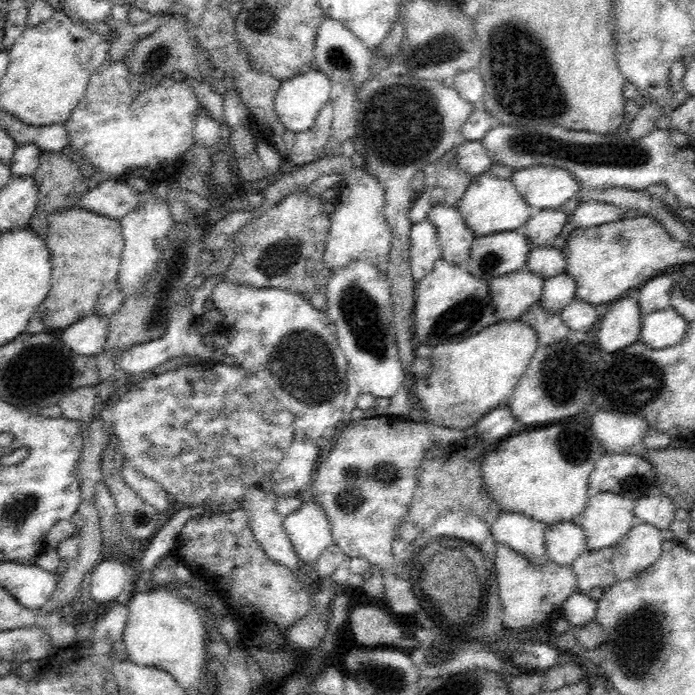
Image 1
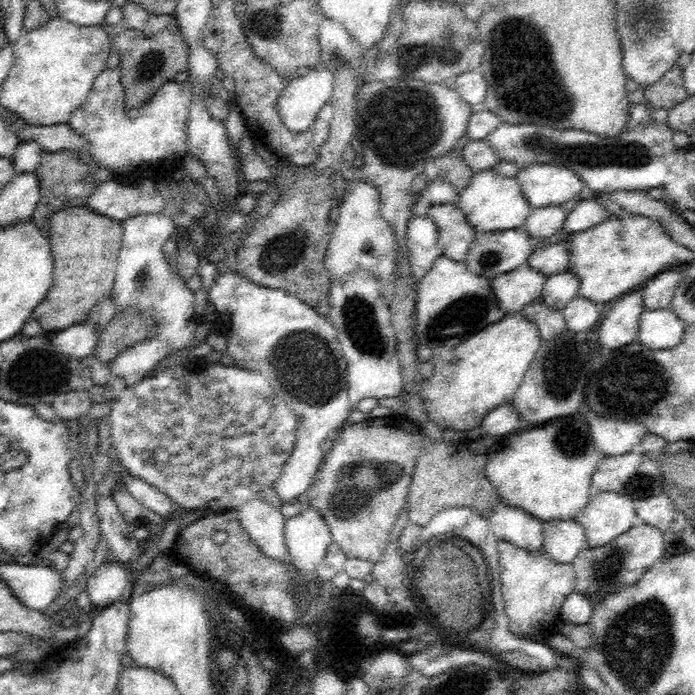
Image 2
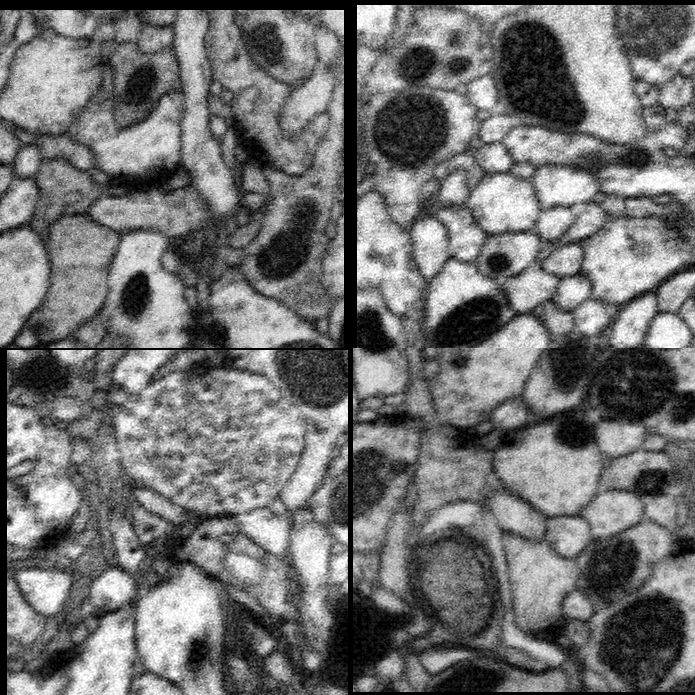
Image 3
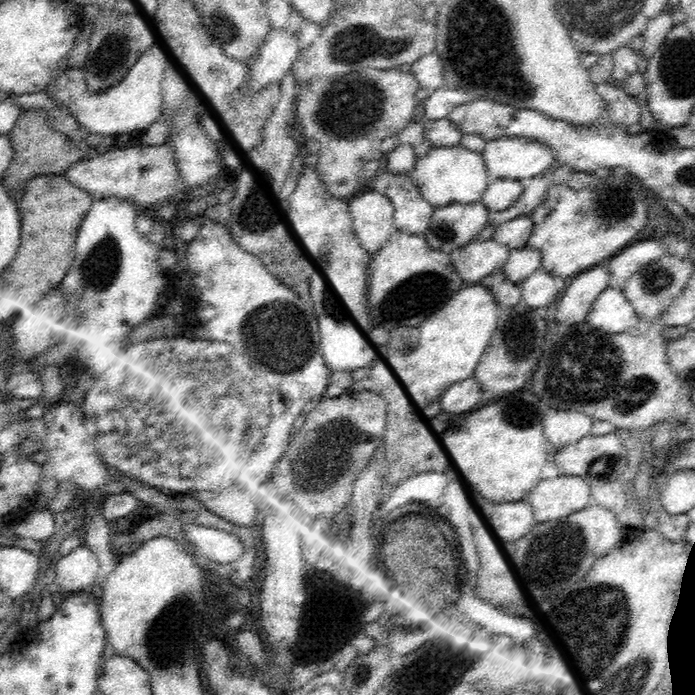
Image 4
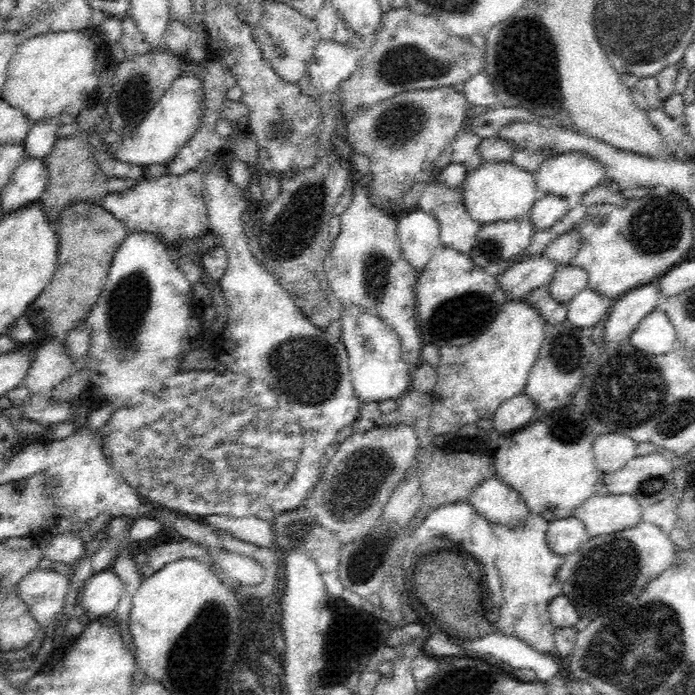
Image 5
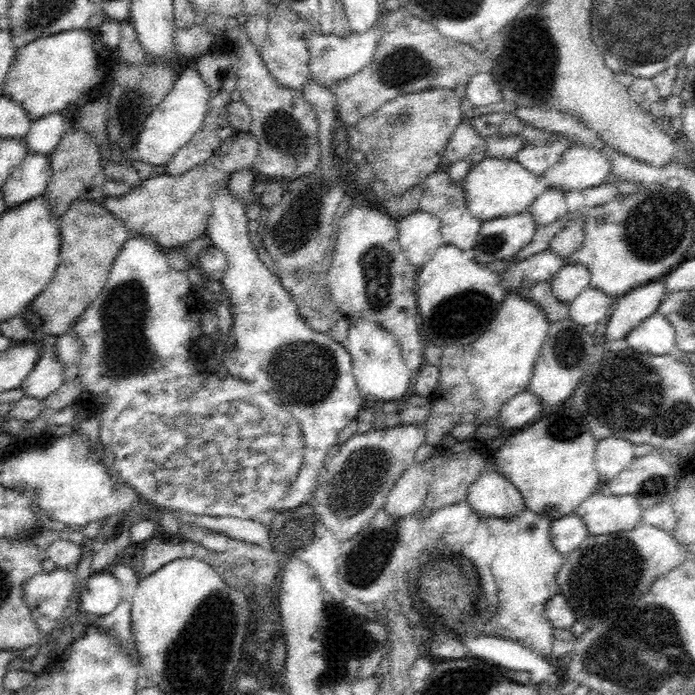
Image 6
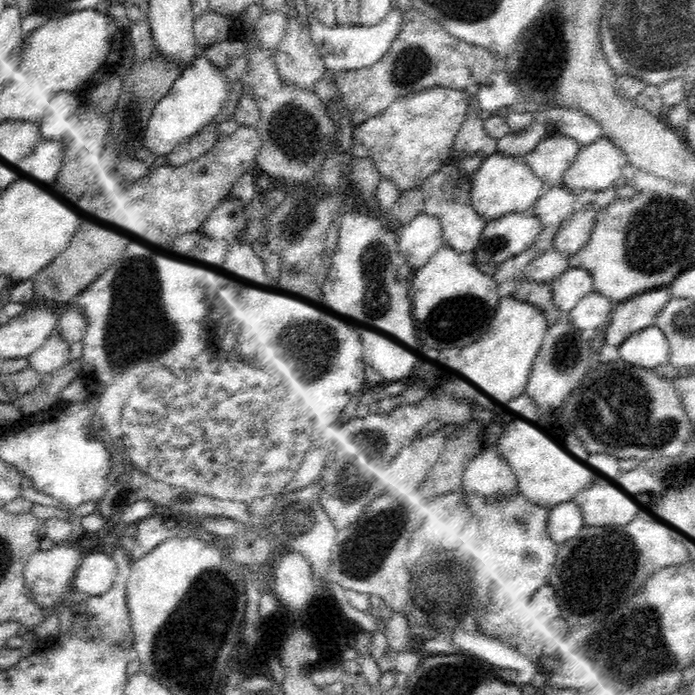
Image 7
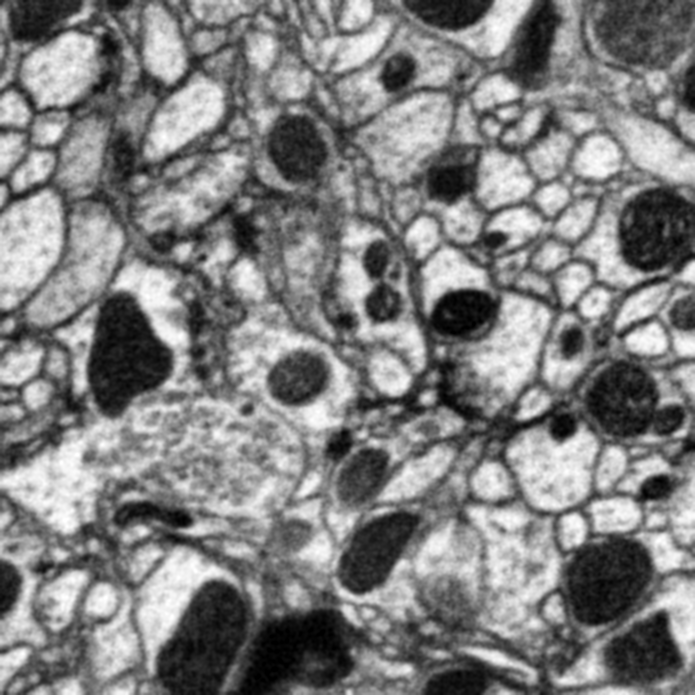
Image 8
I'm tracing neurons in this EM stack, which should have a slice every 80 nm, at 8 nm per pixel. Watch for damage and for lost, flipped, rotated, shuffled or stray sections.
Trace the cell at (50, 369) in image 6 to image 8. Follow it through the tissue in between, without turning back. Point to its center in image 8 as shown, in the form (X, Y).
(38, 392)

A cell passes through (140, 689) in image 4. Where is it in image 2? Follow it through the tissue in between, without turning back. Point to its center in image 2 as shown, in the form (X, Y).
(147, 689)

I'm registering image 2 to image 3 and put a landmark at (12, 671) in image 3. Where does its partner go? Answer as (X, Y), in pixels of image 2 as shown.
(6, 669)

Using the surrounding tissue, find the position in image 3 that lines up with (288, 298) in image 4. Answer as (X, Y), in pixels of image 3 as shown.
(311, 340)

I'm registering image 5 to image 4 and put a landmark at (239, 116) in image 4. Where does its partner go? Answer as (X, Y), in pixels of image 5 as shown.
(292, 131)

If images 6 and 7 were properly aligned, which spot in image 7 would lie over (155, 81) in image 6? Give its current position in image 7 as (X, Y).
(165, 66)

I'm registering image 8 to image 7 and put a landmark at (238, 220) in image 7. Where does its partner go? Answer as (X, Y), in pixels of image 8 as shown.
(238, 226)

